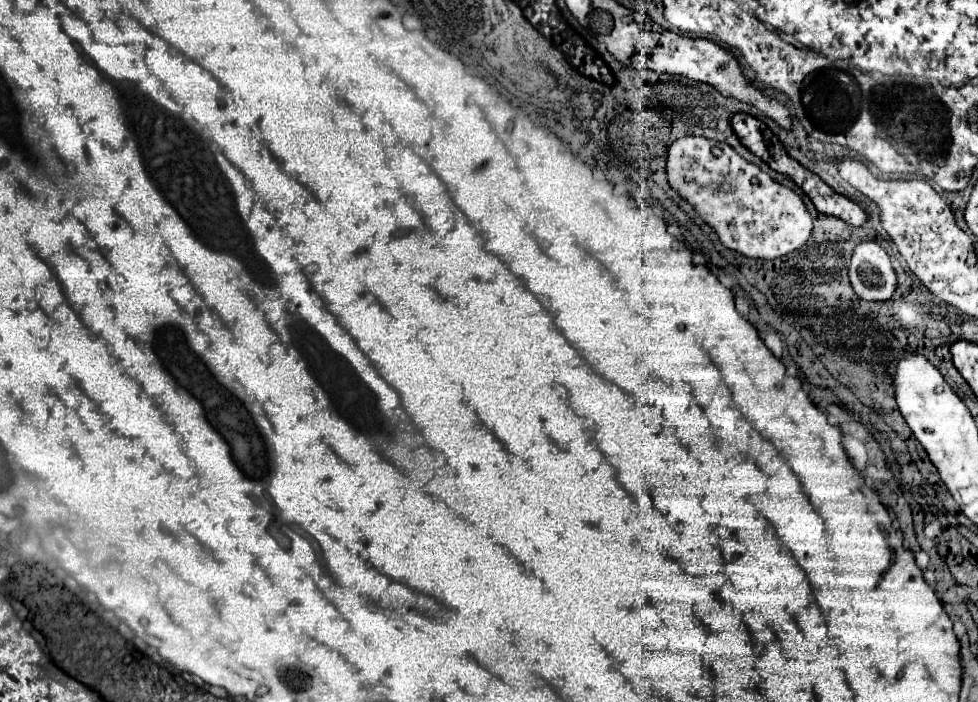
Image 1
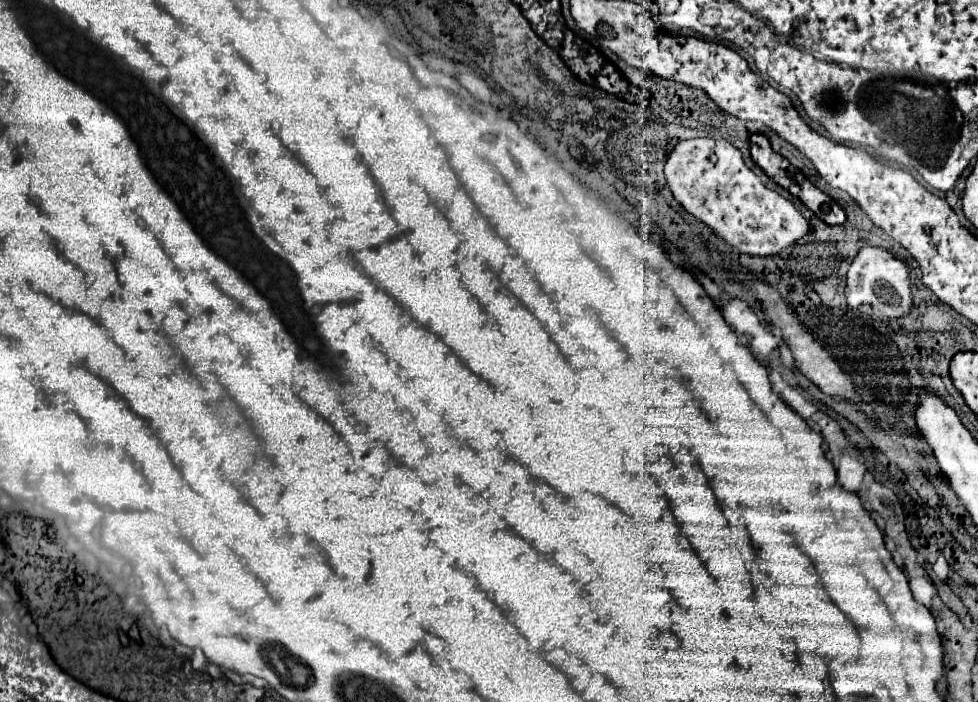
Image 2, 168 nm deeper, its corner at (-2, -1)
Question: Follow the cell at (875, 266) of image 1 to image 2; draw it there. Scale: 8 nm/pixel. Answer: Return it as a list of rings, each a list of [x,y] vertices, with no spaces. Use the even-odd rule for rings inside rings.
[[[864,246],[858,252],[858,256],[852,260],[850,270],[848,270],[846,300],[852,310],[856,310],[862,304],[870,304],[872,314],[878,320],[892,320],[892,318],[904,316],[912,306],[908,268],[904,266],[902,260],[898,260],[888,250],[884,250],[880,246]]]

